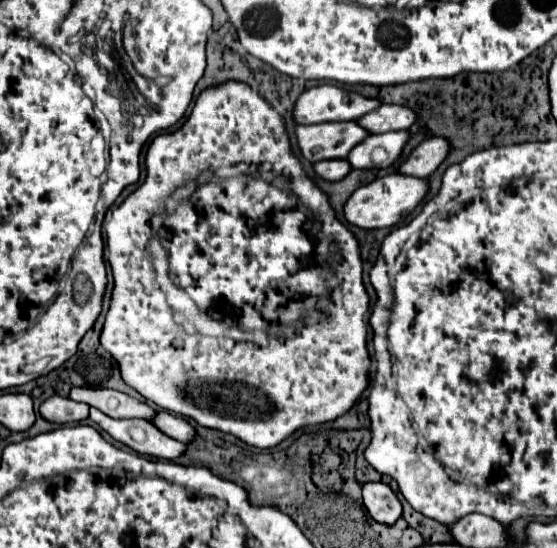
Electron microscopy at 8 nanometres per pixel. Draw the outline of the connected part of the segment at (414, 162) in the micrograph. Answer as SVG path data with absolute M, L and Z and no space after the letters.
M428 137L398 167L398 173L410 177L428 177L432 171L436 171L436 167L444 161L446 155L448 155L448 143L438 137Z

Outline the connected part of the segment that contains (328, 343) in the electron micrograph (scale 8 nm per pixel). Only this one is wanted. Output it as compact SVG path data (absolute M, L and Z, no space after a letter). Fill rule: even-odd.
M228 83L228 85L220 85L220 87L216 87L216 89L206 89L206 91L204 91L204 93L200 93L200 97L198 97L198 99L196 99L196 103L194 103L194 109L192 109L192 113L190 113L190 117L188 117L188 119L186 119L186 123L184 123L184 125L182 125L182 127L180 127L180 129L178 129L178 131L174 131L174 133L168 133L168 135L158 135L158 137L154 137L154 139L152 139L152 143L150 143L150 147L148 147L148 153L146 153L146 181L144 181L144 183L142 183L142 187L140 187L140 189L136 189L136 191L134 191L134 193L132 193L132 195L128 195L128 197L126 197L126 201L124 201L124 203L122 203L122 205L120 205L120 207L116 207L116 209L114 209L114 213L112 213L112 219L110 219L110 221L108 221L108 225L106 225L106 243L108 243L108 251L110 251L110 255L108 255L108 259L110 259L110 265L112 265L112 273L114 273L114 293L112 293L112 305L110 305L110 311L108 311L108 315L106 315L106 323L104 323L104 329L102 329L102 335L100 335L100 343L102 343L102 345L104 345L104 347L106 347L106 349L108 349L108 351L110 351L110 353L112 353L112 357L116 357L116 361L118 361L118 365L120 365L120 371L122 371L122 377L124 377L124 381L126 381L126 383L128 383L128 385L132 385L132 387L134 387L134 389L136 389L136 391L138 391L138 393L140 393L140 395L142 395L142 397L146 397L146 399L150 399L150 401L154 401L154 403L156 403L156 405L158 405L158 407L162 407L162 409L166 409L166 411L170 411L170 413L176 413L176 415L184 415L184 417L190 417L190 419L194 419L194 421L196 421L196 423L198 423L198 425L202 425L202 427L208 427L208 429L218 429L218 431L224 431L224 433L230 433L230 435L234 435L234 437L238 437L238 439L240 439L240 441L244 441L244 443L246 443L246 445L250 445L250 447L258 447L258 449L270 449L270 447L274 447L274 445L278 445L278 443L280 443L280 441L284 441L284 439L286 439L286 437L288 437L288 435L290 435L290 433L294 433L294 431L296 431L296 429L300 429L300 427L304 427L304 425L318 425L318 423L326 423L326 421L334 421L334 419L336 419L336 417L340 417L340 415L344 415L344 413L346 413L346 411L348 411L348 409L350 409L350 407L352 407L352 405L354 405L354 403L356 403L356 401L358 401L358 397L360 397L360 395L362 395L362 391L364 391L364 389L366 389L366 387L368 387L368 367L370 367L370 355L368 355L368 349L366 349L366 321L364 321L364 315L366 315L366 313L368 313L368 295L366 295L366 291L364 291L364 285L362 285L362 261L360 261L360 243L358 243L358 239L356 239L356 237L354 237L354 235L352 235L352 233L350 233L350 229L349 229L349 228L348 228L348 226L347 226L347 225L346 225L346 224L343 224L343 223L341 223L341 222L340 222L340 221L337 221L337 217L336 217L336 214L335 214L335 211L334 211L334 210L333 210L333 209L332 209L332 207L331 207L331 205L330 205L330 203L329 203L329 202L326 202L326 203L324 203L324 201L328 201L328 199L326 199L326 197L324 197L324 193L320 193L320 189L316 189L316 185L314 185L314 183L312 183L312 179L308 179L308 177L306 177L306 173L305 173L305 172L304 172L304 170L303 170L303 167L302 167L302 164L301 164L301 162L300 162L300 160L299 160L299 159L298 159L298 158L297 158L297 157L294 157L294 155L292 155L292 153L290 153L290 141L288 141L288 135L286 135L286 131L284 131L284 121L282 121L282 117L280 117L280 115L278 115L278 113L276 113L276 111L274 111L274 109L272 109L272 107L270 107L270 103L268 103L268 101L266 101L266 99L262 99L262 97L260 97L260 95L258 95L258 93L256 93L256 91L254 91L254 89L248 89L248 85L240 85L240 83ZM240 163L246 163L246 165L248 165L248 167L250 167L250 171L252 171L252 172L249 172L249 173L244 173L244 174L241 174L241 175L239 175L239 176L237 176L237 177L232 177L232 179L224 179L224 181L222 181L222 183L208 183L208 185L202 185L202 187L200 187L200 189L196 189L196 193L194 193L194 197L192 197L192 201L184 201L184 203L180 203L180 205L178 205L178 207L176 207L176 211L174 211L174 213L172 213L172 215L170 215L170 217L168 217L168 219L166 219L166 225L168 225L168 229L170 229L170 233L172 233L172 235L170 235L170 239L162 239L162 241L164 241L164 245L166 245L166 247L168 247L168 253L170 253L170 271L172 271L172 273L176 273L176 275L178 275L178 283L180 283L180 285L182 285L182 287L184 287L184 291L186 291L186 293L188 293L188 295L190 295L190 297L192 297L192 299L194 299L194 301L196 301L196 303L198 303L198 305L200 305L200 307L222 307L222 309L220 309L220 311L222 311L222 313L228 313L228 315L230 315L230 317L232 317L232 307L234 307L234 309L237 309L237 312L238 312L238 314L239 314L239 317L238 317L238 314L237 314L237 319L238 319L238 320L239 320L239 321L240 321L240 323L241 323L241 324L242 324L242 326L243 326L243 327L246 327L246 329L264 329L264 332L265 332L265 333L266 333L266 335L267 335L267 337L268 337L268 340L269 340L269 345L268 345L268 346L267 346L267 347L256 347L256 345L254 345L254 343L244 343L244 341L240 341L240 343L236 343L236 341L232 341L232 339L228 339L228 341L224 341L224 337L222 337L222 339L206 339L206 337L201 337L201 335L200 335L200 334L198 334L198 335L188 335L188 333L187 333L187 332L186 332L186 331L185 331L185 330L184 330L184 329L183 329L183 327L182 327L182 325L180 325L180 324L179 324L179 323L177 323L177 322L178 322L178 320L174 320L174 319L173 319L173 312L172 312L172 309L170 309L170 307L168 307L168 305L162 305L162 304L163 304L163 303L160 303L160 297L161 297L161 295L164 295L164 294L165 294L165 293L164 293L164 292L163 292L163 290L161 290L161 289L160 289L160 288L159 288L159 286L158 286L158 283L156 283L156 279L154 279L154 263L152 263L152 261L150 261L150 259L148 259L148 257L146 257L146 255L144 255L144 249L146 249L146 243L148 243L148 241L150 241L150 239L152 239L152 235L154 235L154 233L152 233L152 227L150 227L150 221L152 221L152 217L154 217L154 215L158 215L158 213L160 213L160 211L164 211L164 205L166 205L166 199L168 199L168 197L170 197L170 195L174 195L174 191L176 191L176 189L178 189L178 187L182 187L182 185L186 185L186 183L190 183L190 181L194 181L194 179L198 179L198 177L200 177L200 175L202 175L202 173L204 173L204 171L208 171L208 169L210 169L210 171L216 171L216 169L220 169L220 167L236 167L236 165L240 165ZM302 225L304 225L304 226L306 226L306 227L307 227L307 228L306 228L306 231L307 231L307 232L308 232L308 233L310 233L310 235L312 235L312 236L313 236L313 237L314 237L314 238L315 238L315 239L317 239L317 240L322 240L322 239L323 239L323 238L325 238L325 237L326 237L326 238L328 238L328 239L330 239L330 241L332 241L332 243L334 243L334 247L336 247L336 257L337 257L337 258L338 258L338 263L336 263L336 267L334 267L334 269L332 269L332 263L331 263L331 262L327 262L327 261L324 261L324 260L318 260L318 259L316 259L316 253L314 253L314 249L316 249L316 245L314 245L314 243L312 243L312 239L310 239L310 237L308 237L308 233L306 233L306 231L304 231L304 227L302 227ZM294 273L300 273L300 275L304 275L304 283L306 283L306 289L308 289L308 293L310 293L310 295L308 295L308 297L304 297L304 299L298 299L298 301L294 301L294 299L292 299L292 301L288 301L288 299L286 299L286 297L284 297L284 295L282 295L282 293L278 293L278 289L280 289L280 287L282 287L282 285L284 285L284 283L286 283L286 281L290 281L290 277L292 277L292 275L294 275Z

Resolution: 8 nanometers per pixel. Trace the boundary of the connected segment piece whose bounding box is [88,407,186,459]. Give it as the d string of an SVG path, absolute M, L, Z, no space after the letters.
M90 407L88 415L96 425L100 425L114 441L124 443L140 455L150 455L158 459L176 459L186 449L186 443L180 443L164 433L160 433L150 421L144 419L112 419Z

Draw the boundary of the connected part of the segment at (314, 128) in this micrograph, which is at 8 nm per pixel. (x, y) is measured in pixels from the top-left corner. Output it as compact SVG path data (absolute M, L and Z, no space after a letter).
M354 121L296 125L294 133L302 157L310 163L322 159L344 159L350 149L368 135L368 131L354 125Z

